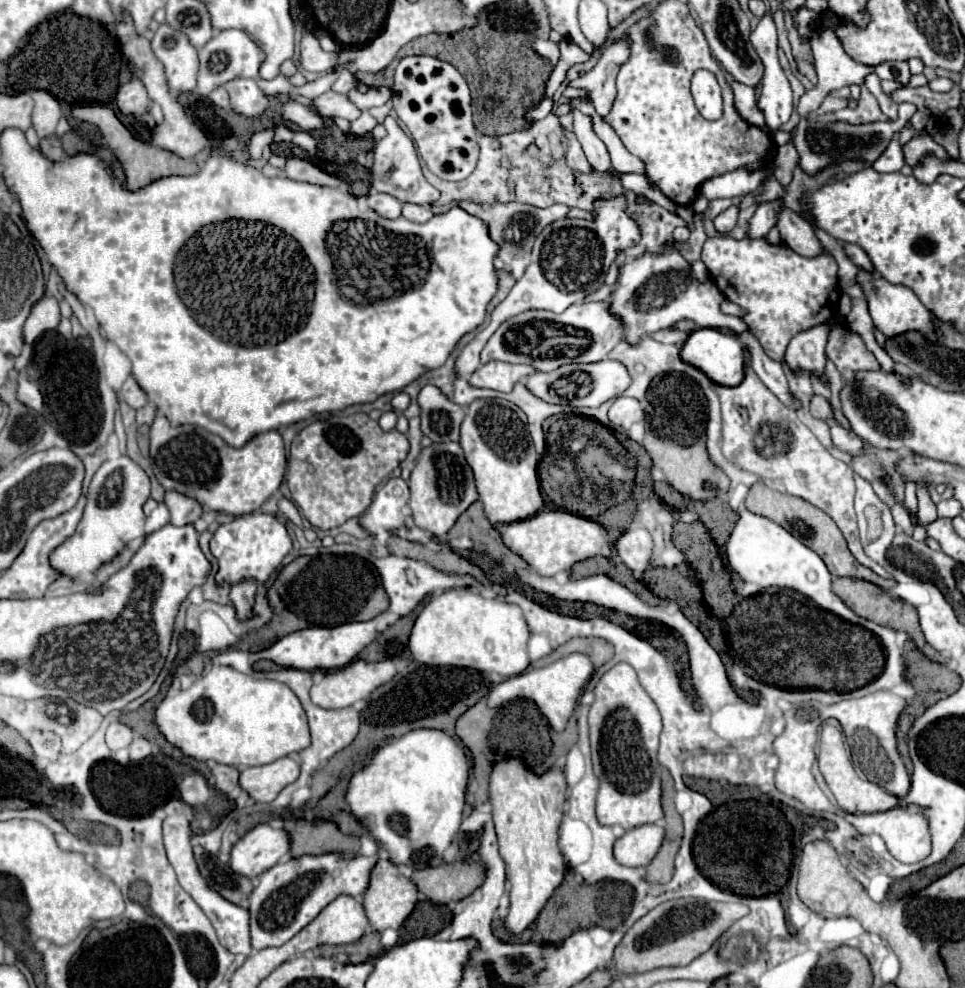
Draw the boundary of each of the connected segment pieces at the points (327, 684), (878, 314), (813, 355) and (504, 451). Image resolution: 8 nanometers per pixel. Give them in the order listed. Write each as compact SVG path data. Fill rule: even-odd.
M353 660L345 668L327 672L321 682L313 684L311 697L309 694L309 700L313 700L321 708L347 708L347 706L355 704L357 700L367 698L375 688L379 688L385 682L389 682L395 674L397 674L397 668L395 668L395 662L393 660L381 660L381 662Z
M859 272L857 276L865 296L867 296L867 304L869 304L869 312L871 312L871 318L873 318L873 324L887 336L887 338L895 338L899 334L905 334L905 332L919 332L923 334L929 342L933 344L941 344L939 342L939 330L935 328L935 318L933 314L919 302L919 298L907 288L907 286L901 286L901 284L889 284L885 282L881 276L873 276L873 274L867 274L867 272Z
M815 326L811 330L797 334L791 340L783 362L797 374L807 372L809 376L827 382L827 374L825 374L827 334L829 334L829 326Z
M483 398L469 404L461 424L459 444L469 466L473 468L479 500L483 502L485 516L491 524L519 522L535 516L543 508L537 476L537 464L541 456L535 452L527 428L527 416L517 404L495 398Z

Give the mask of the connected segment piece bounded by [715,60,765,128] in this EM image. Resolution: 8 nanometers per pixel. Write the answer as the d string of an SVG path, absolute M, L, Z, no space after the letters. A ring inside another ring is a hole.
M715 60L715 62L721 66L727 82L729 82L729 86L731 86L731 90L733 90L735 108L737 108L737 112L741 114L741 118L747 120L747 122L753 124L753 126L759 126L759 128L765 126L763 114L759 112L759 108L757 108L757 104L755 104L755 92L753 92L753 88L751 88L751 86L745 86L745 84L739 84L739 82L723 68L723 64L721 64L719 60Z

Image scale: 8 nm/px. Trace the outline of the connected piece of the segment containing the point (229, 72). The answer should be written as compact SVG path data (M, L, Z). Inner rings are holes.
M221 30L217 32L201 50L199 50L201 70L197 76L197 92L207 96L213 88L233 80L233 78L257 78L259 68L265 62L265 52L259 48L255 40L249 38L243 30Z

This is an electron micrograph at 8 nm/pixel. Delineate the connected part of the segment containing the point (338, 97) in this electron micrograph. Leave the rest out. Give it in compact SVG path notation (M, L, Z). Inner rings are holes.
M325 92L323 96L319 96L317 100L313 100L313 108L317 110L317 114L321 116L341 116L345 120L357 120L361 116L361 110L349 100L347 94L339 94L339 92Z

